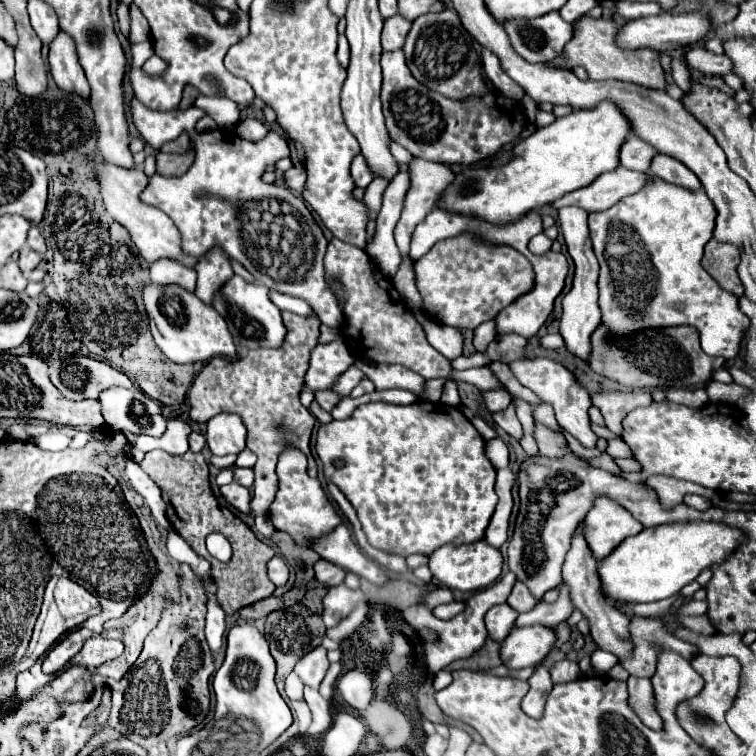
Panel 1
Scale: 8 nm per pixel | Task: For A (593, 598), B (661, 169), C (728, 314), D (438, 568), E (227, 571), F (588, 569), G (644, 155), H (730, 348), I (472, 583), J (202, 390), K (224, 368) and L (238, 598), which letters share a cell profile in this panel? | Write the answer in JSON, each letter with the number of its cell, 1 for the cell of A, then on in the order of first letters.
{"A":1,"B":2,"C":3,"D":4,"E":5,"F":1,"G":6,"H":3,"I":4,"J":7,"K":7,"L":5}

